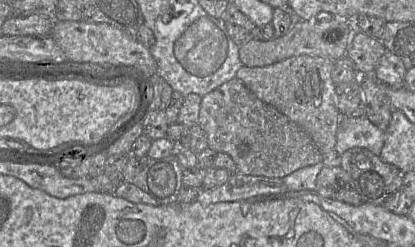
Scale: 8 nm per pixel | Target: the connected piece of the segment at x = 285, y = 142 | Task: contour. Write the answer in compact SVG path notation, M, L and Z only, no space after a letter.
M236 77L201 98L198 123L207 134L208 147L216 153L228 154L236 164L237 173L283 178L300 168L314 165L322 160L322 153L301 127L274 106L259 100Z

